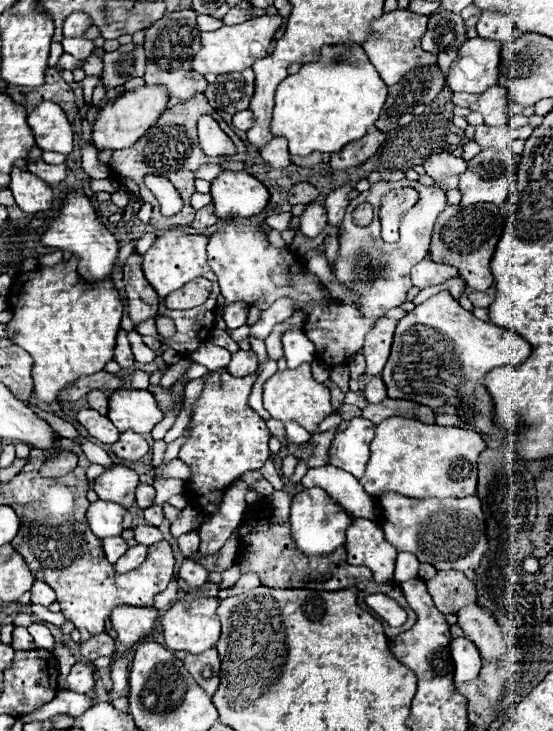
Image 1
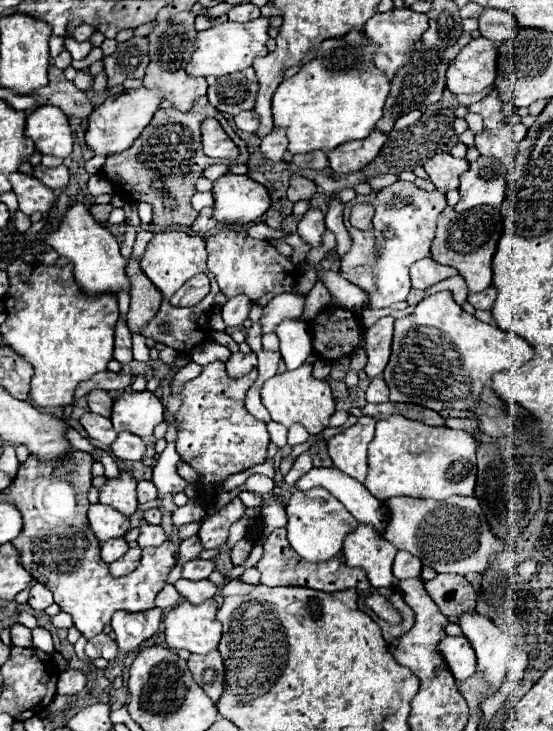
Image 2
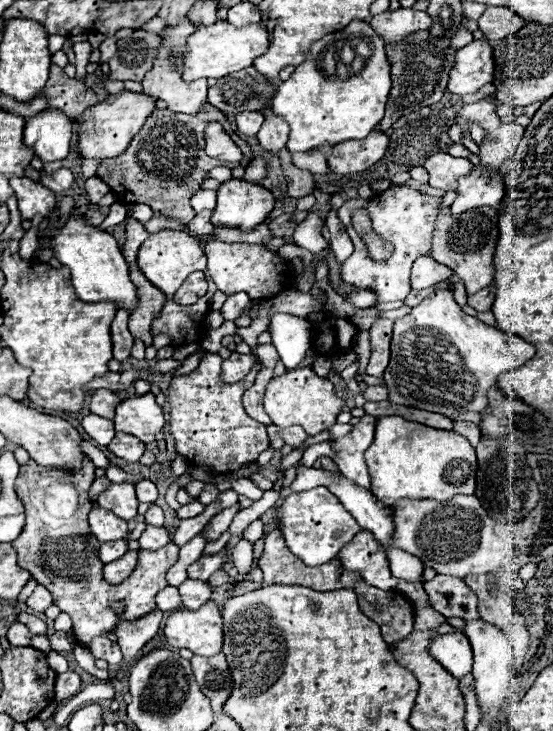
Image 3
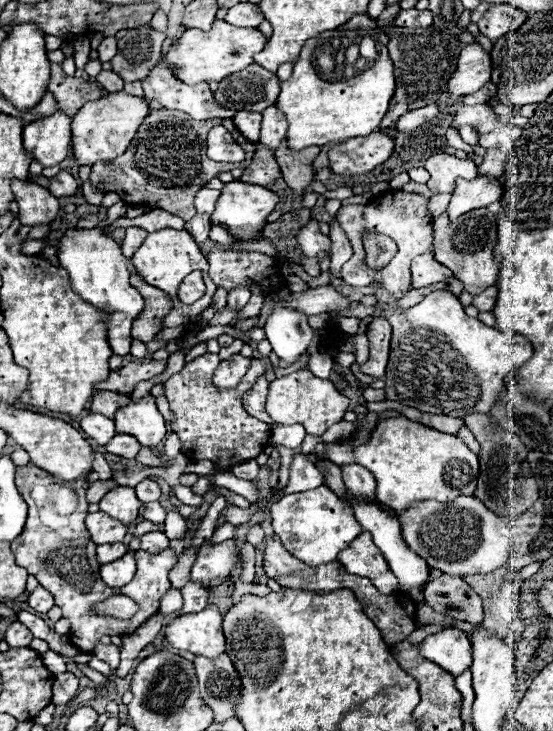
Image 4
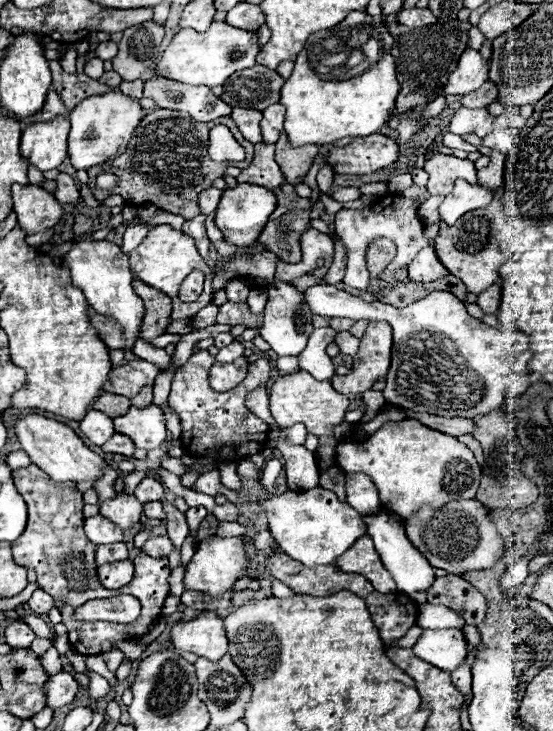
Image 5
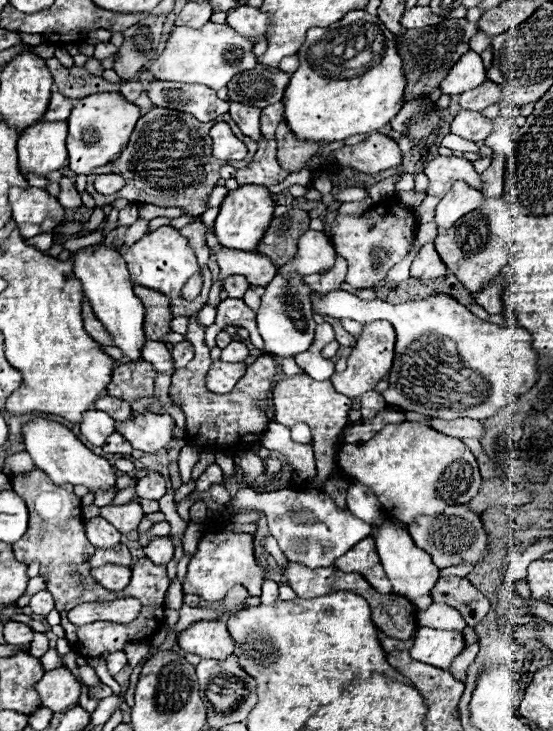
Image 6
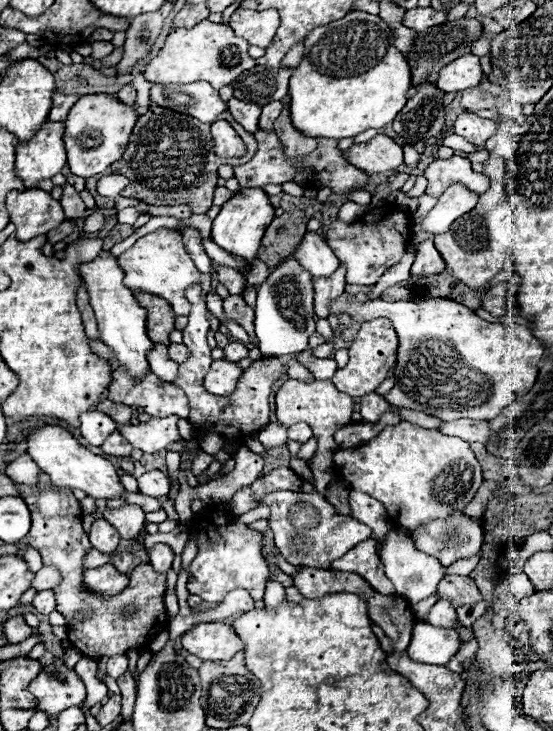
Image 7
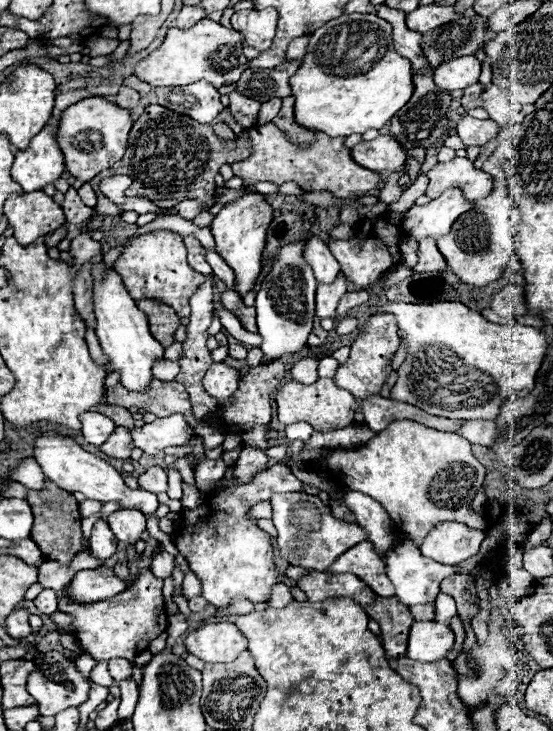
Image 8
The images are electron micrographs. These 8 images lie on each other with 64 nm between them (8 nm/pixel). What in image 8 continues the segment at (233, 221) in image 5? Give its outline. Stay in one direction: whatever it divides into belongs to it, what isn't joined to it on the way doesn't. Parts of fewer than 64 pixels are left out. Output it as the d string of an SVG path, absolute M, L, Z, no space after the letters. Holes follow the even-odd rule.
M250 192L234 202L228 202L218 216L212 220L212 236L216 240L216 250L220 256L234 268L236 272L236 290L244 296L246 292L252 290L258 272L262 268L262 250L266 244L266 230L268 224L272 222L272 206L266 202L264 194L260 192Z

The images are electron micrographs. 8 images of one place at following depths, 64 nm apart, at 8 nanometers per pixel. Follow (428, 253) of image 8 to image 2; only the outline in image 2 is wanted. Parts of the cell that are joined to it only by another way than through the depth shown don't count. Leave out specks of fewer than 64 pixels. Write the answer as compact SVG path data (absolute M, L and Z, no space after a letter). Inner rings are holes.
M422 258L416 264L412 264L412 268L410 268L412 288L418 288L418 290L426 290L432 284L438 284L450 276L456 276L456 274L458 274L456 268L436 264L432 258Z

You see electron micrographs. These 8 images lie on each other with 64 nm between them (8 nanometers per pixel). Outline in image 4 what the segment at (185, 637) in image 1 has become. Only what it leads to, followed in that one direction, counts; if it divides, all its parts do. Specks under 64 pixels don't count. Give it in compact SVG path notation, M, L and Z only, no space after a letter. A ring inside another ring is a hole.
M206 604L202 612L176 616L164 632L170 646L190 650L196 656L216 658L224 652L222 614L216 604Z

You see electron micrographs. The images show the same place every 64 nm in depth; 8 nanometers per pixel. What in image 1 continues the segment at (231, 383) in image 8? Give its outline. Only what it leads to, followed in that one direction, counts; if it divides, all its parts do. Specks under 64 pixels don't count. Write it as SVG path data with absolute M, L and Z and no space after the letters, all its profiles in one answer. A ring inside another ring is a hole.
M238 350L236 354L232 354L230 364L226 366L226 370L232 376L248 376L252 372L256 372L256 354L252 350Z

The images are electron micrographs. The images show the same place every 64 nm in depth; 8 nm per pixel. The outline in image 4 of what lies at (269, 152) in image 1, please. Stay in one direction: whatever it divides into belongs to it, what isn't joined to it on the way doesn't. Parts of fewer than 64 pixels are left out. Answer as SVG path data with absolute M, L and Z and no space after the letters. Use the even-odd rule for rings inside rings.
M276 106L266 108L262 114L264 114L264 120L262 120L262 128L260 128L260 144L274 150L280 146L282 140L286 140L288 122Z

